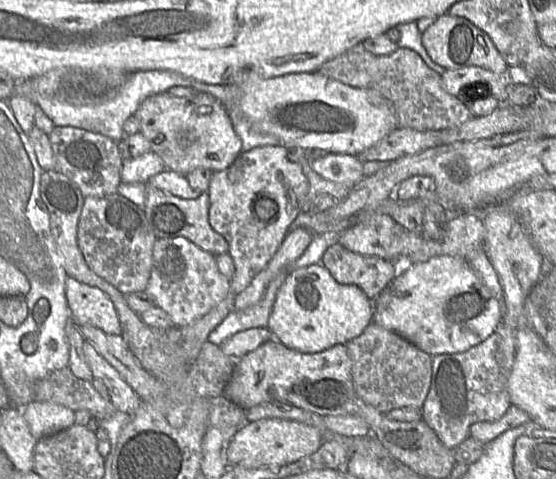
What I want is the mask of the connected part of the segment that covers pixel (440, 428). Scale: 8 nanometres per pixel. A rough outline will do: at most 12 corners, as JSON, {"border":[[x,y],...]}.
{"border":[[495,331],[432,357],[421,420],[449,449],[512,404]]}

